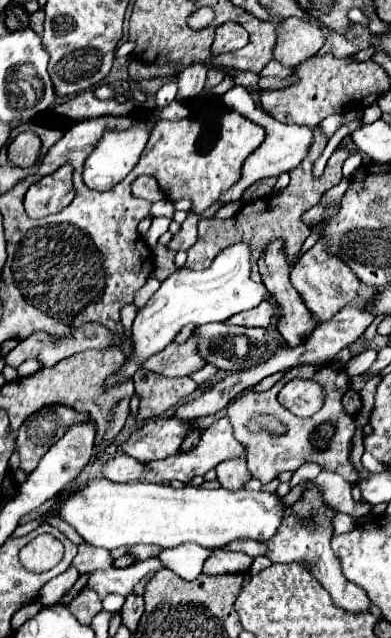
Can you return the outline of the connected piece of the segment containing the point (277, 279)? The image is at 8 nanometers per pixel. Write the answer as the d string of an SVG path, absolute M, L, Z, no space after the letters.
M276 240L276 242L272 242L268 246L268 250L258 260L258 268L260 268L260 274L262 274L262 282L266 284L268 292L276 298L276 302L278 302L278 306L282 310L278 330L280 330L282 338L286 340L286 346L296 348L296 344L302 344L312 334L312 330L316 326L316 320L312 318L312 314L308 312L308 308L302 302L302 296L296 292L296 288L290 282L290 266L288 266L288 260L286 260L286 256L282 252L282 242L280 240Z

